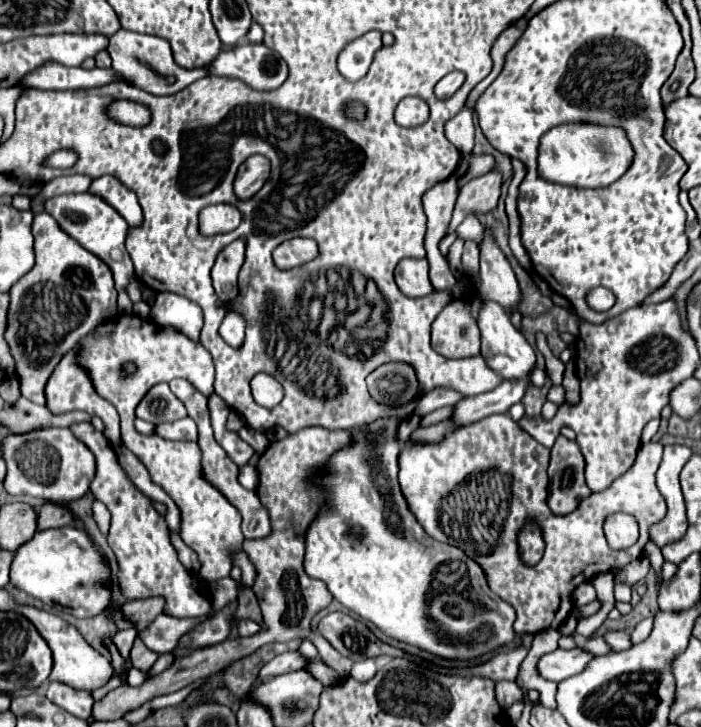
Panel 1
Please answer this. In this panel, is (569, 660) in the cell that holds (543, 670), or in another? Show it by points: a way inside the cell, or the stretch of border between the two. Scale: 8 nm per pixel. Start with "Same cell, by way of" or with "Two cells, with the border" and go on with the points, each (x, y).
Same cell, by way of (564, 670)

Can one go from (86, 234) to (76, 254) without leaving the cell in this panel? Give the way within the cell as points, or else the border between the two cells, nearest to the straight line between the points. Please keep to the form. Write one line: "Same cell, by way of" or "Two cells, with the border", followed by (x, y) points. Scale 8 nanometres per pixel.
Two cells, with the border (43, 213), (50, 214), (70, 237), (73, 237), (84, 249), (93, 253), (108, 265), (117, 291), (117, 310), (119, 313)

